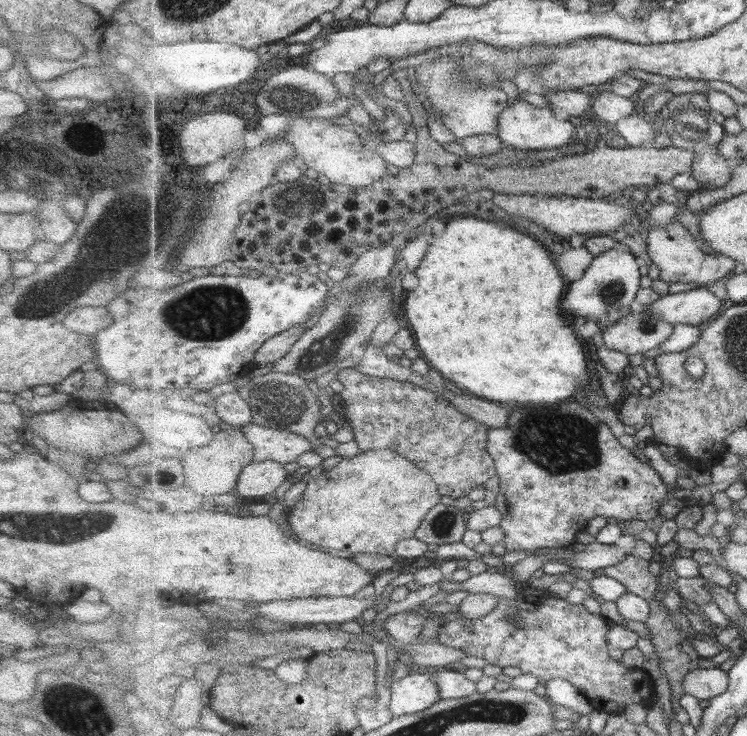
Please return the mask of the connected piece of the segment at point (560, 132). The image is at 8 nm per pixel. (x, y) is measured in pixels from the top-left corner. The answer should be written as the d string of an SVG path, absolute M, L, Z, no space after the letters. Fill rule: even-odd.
M515 100L510 103L498 118L496 135L504 146L514 147L518 152L537 151L565 146L575 138L575 126L571 122L557 120L550 107L539 108L526 101Z

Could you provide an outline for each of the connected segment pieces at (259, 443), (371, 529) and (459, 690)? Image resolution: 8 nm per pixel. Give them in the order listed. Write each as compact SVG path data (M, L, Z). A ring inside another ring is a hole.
M253 422L243 426L242 431L255 447L255 461L274 460L284 465L299 462L302 454L314 450L314 444L306 436L297 433Z
M373 450L373 452L360 451L354 457L345 458L337 467L331 470L323 470L321 474L311 476L311 480L306 485L306 489L302 494L302 499L296 503L292 510L288 513L288 522L290 523L292 532L303 540L309 540L313 544L309 544L320 549L330 550L347 550L352 555L358 555L361 553L373 553L383 554L385 556L396 556L397 545L402 540L409 540L416 537L417 529L422 525L425 517L429 514L429 511L433 510L441 502L440 488L437 486L436 481L421 468L417 468L415 464L411 464L407 458L399 456L397 452L393 450Z
M436 669L433 671L432 679L439 689L439 698L449 700L465 698L477 693L477 684L465 678L463 673L450 669Z

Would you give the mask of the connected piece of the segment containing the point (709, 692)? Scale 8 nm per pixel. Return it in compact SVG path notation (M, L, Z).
M698 667L688 671L682 681L684 692L691 694L698 701L710 701L728 689L730 681L728 673L720 670L719 667Z

